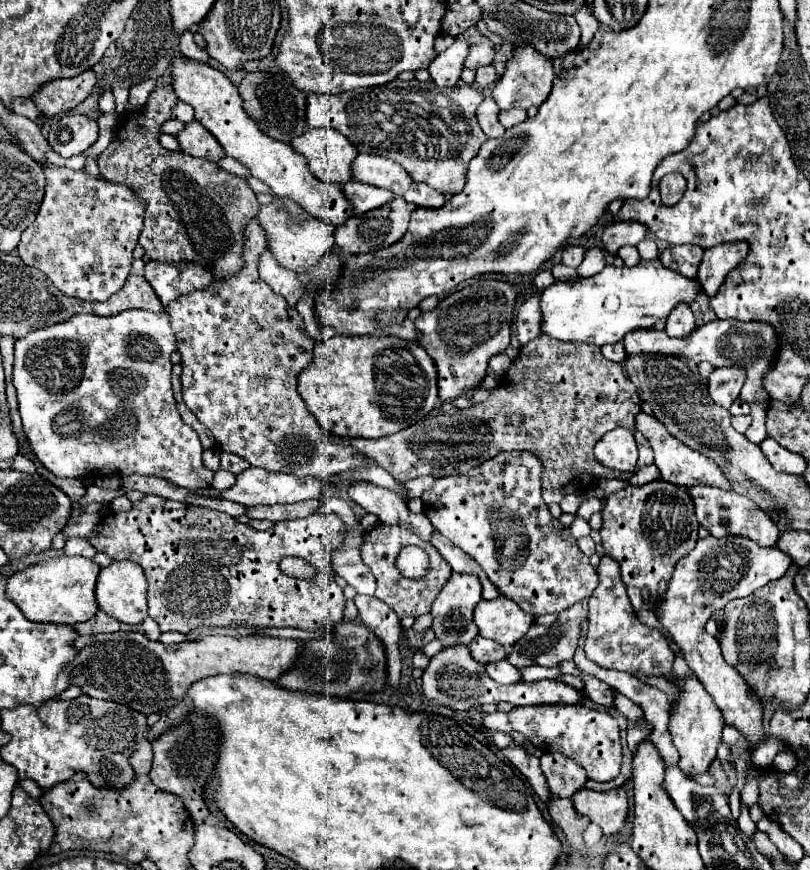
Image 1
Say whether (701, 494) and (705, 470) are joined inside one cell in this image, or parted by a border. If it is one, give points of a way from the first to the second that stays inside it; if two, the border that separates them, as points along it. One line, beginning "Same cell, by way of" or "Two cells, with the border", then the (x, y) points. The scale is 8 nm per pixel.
Two cells, with the border (687, 488), (695, 487), (696, 485), (709, 485), (710, 487), (717, 487), (723, 490), (732, 490)

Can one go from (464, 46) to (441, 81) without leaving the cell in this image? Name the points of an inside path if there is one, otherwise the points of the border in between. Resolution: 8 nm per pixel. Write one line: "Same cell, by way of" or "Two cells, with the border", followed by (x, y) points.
Same cell, by way of (443, 67)

